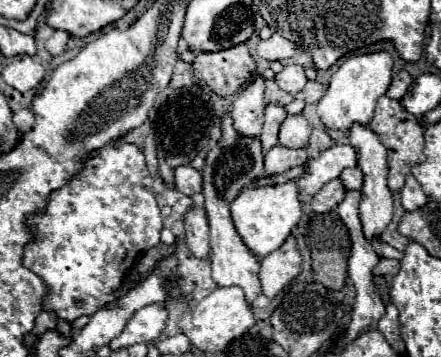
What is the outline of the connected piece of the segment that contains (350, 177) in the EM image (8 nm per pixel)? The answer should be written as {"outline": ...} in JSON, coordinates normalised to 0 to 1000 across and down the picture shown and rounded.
{"outline":[[[789,471],[771,487],[771,504],[785,532],[816,532],[821,510],[825,510],[825,487],[816,471]]]}

